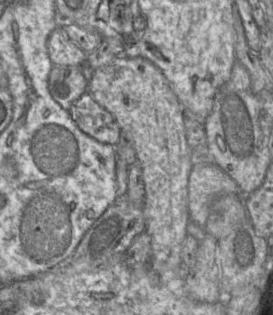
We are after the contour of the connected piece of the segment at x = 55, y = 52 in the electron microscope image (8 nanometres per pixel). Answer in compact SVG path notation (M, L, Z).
M62 26L51 32L47 47L53 66L82 66L87 61L87 54L68 38Z

